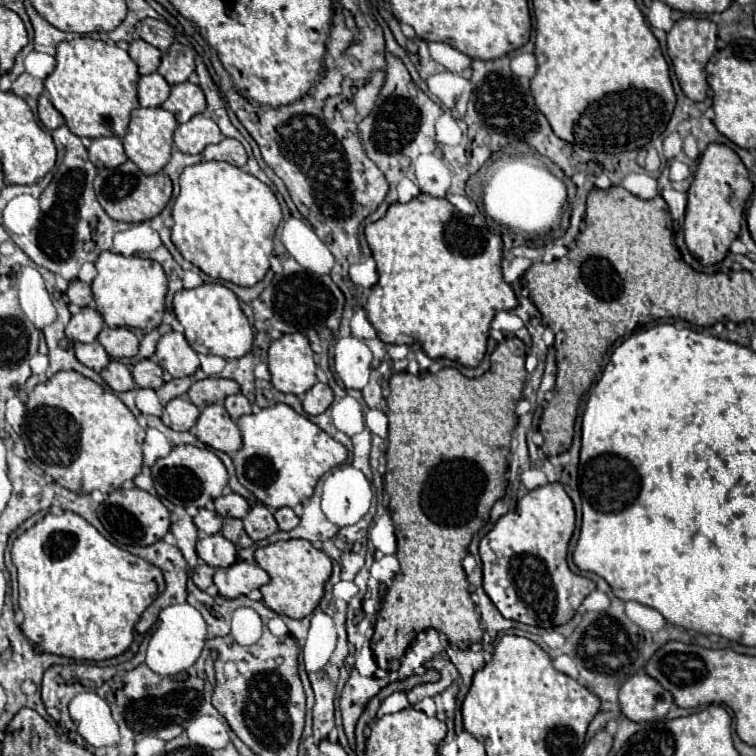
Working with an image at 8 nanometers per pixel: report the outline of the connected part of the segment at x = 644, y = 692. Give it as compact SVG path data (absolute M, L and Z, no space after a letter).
M637 673L621 685L619 705L621 713L627 719L643 723L665 717L665 713L673 705L673 697L653 677L649 677L647 673Z

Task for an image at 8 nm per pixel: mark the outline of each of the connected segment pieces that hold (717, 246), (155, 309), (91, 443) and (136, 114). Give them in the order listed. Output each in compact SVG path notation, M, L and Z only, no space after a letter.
M711 143L695 171L695 179L689 187L689 203L685 213L685 243L703 265L713 265L723 261L729 253L729 245L739 237L739 225L743 219L743 209L753 191L749 171L743 167L739 155L725 145Z
M103 251L95 261L97 277L91 283L93 297L103 321L109 327L137 327L145 333L161 325L165 311L167 277L157 261L141 257L123 257L111 251Z
M59 371L29 393L27 413L21 425L21 439L25 441L27 457L37 465L37 469L73 493L89 495L95 489L101 493L111 493L125 481L139 475L143 465L141 445L145 439L145 429L137 423L135 415L119 397L113 395L113 391L75 371Z
M137 107L131 113L131 123L127 129L127 135L123 137L123 147L127 157L147 175L159 173L171 159L171 149L173 149L173 131L177 129L177 121L173 113L165 111L163 107L155 109L143 109Z

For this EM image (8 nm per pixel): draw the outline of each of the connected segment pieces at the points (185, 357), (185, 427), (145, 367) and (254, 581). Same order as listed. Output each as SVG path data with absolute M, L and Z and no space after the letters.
M165 333L157 343L157 363L171 373L171 377L187 377L199 369L199 357L189 347L183 333Z
M171 399L161 415L161 421L173 431L189 431L199 417L199 409L187 399Z
M143 359L137 365L133 365L133 381L137 387L149 387L149 389L159 389L163 385L163 369L151 361Z
M238 560L231 567L215 569L213 581L219 589L219 595L235 599L239 595L249 595L253 589L269 583L269 575L254 561Z

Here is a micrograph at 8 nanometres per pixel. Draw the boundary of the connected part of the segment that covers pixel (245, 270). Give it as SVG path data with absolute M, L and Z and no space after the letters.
M201 161L197 165L191 165L191 167L185 167L185 171L181 173L181 193L177 195L175 199L175 205L173 205L173 221L175 225L171 227L171 241L173 245L177 247L177 251L189 261L193 263L195 267L199 267L205 275L213 277L213 279L223 279L223 281L231 281L239 287L253 287L257 281L261 281L265 277L265 273L269 271L269 257L273 255L273 237L275 237L275 231L277 231L277 225L281 223L281 207L279 207L279 201L275 197L275 193L263 183L259 181L257 177L241 171L239 167L231 165L231 163L221 163L221 161Z

